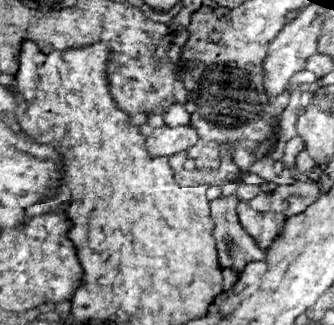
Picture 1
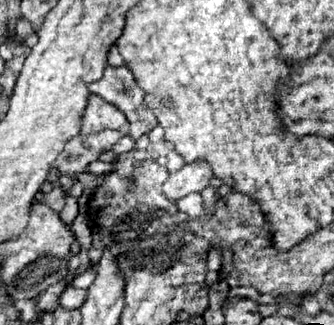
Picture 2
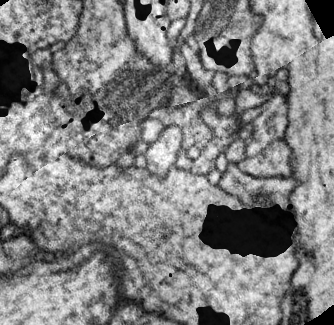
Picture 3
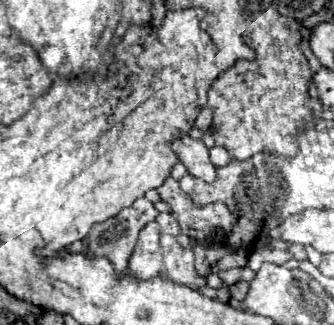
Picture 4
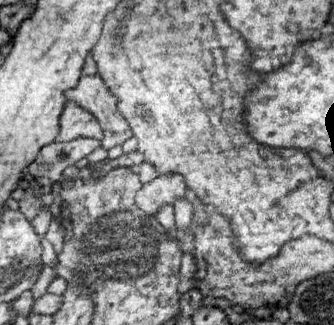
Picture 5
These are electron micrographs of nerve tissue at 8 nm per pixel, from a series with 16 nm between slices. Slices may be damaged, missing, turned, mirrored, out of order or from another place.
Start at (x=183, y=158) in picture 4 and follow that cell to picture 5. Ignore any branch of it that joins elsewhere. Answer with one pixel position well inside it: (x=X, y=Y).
(x=165, y=190)

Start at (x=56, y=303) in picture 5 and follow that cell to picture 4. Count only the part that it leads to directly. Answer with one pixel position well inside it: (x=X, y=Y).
(x=332, y=264)

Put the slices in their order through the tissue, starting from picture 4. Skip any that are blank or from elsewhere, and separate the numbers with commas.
4, 3, 1, 2, 5

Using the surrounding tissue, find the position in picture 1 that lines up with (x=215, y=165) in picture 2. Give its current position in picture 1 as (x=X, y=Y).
(x=141, y=144)

